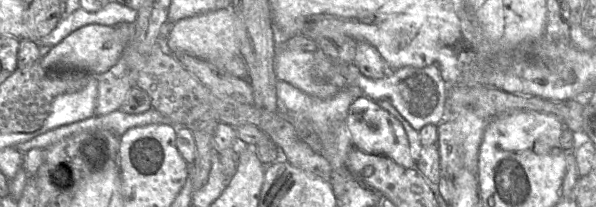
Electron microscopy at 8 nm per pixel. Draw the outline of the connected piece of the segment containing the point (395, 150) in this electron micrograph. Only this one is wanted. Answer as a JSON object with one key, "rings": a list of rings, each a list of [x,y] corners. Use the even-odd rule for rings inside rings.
{"rings":[[[357,97],[350,105],[345,123],[355,148],[368,153],[384,155],[403,167],[413,167],[415,161],[410,155],[409,141],[402,124],[374,100]]]}

